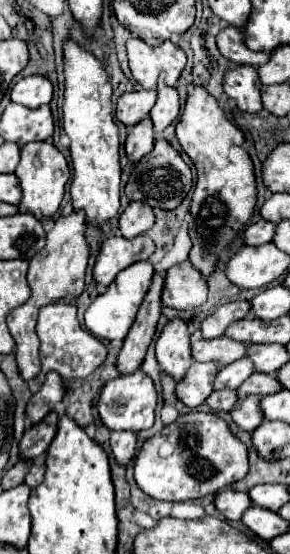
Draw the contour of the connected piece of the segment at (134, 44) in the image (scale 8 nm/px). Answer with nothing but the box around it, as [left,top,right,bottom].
[127,37,187,89]

